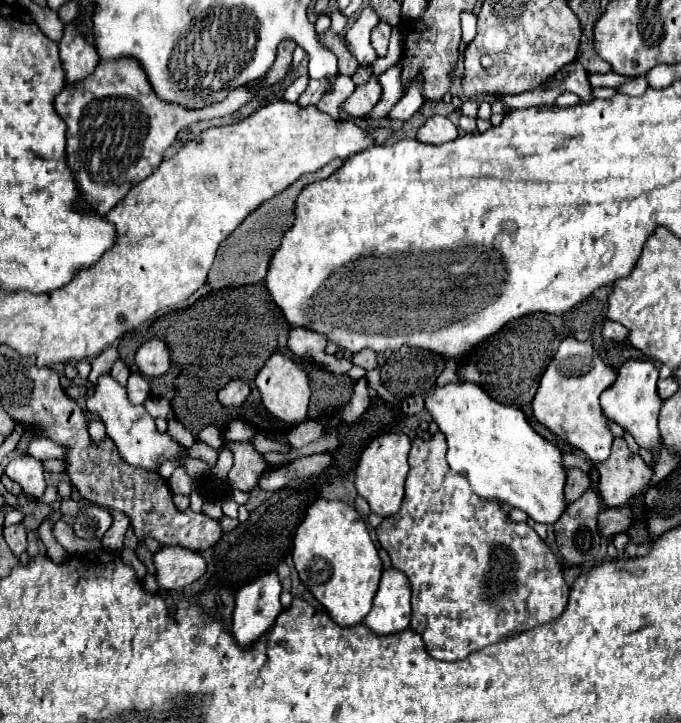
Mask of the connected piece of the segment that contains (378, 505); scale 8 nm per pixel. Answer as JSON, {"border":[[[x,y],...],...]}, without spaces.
{"border":[[[390,432],[374,438],[362,452],[356,468],[356,490],[370,504],[370,510],[382,518],[400,510],[404,498],[404,480],[408,474],[408,450],[410,438],[404,432]]]}

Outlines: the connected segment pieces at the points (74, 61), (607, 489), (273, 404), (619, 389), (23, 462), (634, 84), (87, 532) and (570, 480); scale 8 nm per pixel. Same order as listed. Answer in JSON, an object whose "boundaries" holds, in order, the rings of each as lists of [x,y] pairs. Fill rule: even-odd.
{"boundaries":[[[[74,22],[66,24],[64,36],[60,40],[60,62],[66,72],[66,84],[78,84],[86,80],[98,66],[96,50],[76,32]]],[[[622,438],[612,444],[610,458],[598,466],[598,488],[606,506],[622,506],[636,498],[652,480],[652,466],[632,454]]],[[[272,356],[272,360],[268,360],[268,364],[264,364],[264,368],[260,370],[260,376],[256,376],[256,388],[260,392],[262,406],[270,416],[288,424],[298,424],[306,418],[310,386],[306,372],[296,362],[284,360],[284,356]]],[[[626,360],[618,368],[616,382],[600,394],[602,412],[620,424],[624,430],[628,430],[638,446],[652,450],[656,444],[660,444],[660,432],[658,432],[658,412],[662,406],[662,400],[656,392],[656,380],[658,380],[658,368],[650,360]]],[[[22,456],[22,458],[14,458],[12,462],[8,462],[8,466],[4,468],[6,476],[10,480],[14,480],[16,484],[22,486],[22,496],[24,498],[40,498],[46,490],[46,482],[44,482],[44,468],[42,462],[32,458],[32,456]]],[[[636,78],[636,80],[630,80],[628,84],[620,86],[618,90],[620,90],[620,92],[624,92],[624,94],[632,94],[632,96],[642,96],[646,88],[648,88],[646,80],[644,80],[644,78]]],[[[88,506],[88,508],[82,508],[74,520],[74,534],[78,538],[96,538],[100,540],[106,530],[110,530],[112,526],[112,514],[100,506]]],[[[576,468],[568,470],[568,474],[566,474],[566,486],[564,486],[566,504],[572,504],[580,496],[584,496],[588,488],[590,488],[590,478],[588,478],[586,472],[576,470]]]]}

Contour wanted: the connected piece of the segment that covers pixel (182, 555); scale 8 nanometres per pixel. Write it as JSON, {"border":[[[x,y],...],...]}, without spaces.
{"border":[[[164,546],[154,556],[156,582],[164,590],[178,590],[206,572],[206,562],[196,552],[182,546]]]}

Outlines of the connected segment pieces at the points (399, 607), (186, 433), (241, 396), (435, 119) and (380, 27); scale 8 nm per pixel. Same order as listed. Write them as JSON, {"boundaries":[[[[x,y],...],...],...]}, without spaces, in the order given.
{"boundaries":[[[[396,568],[384,570],[364,626],[376,636],[396,634],[410,626],[410,614],[410,584],[406,576]]],[[[175,418],[168,421],[167,433],[170,434],[176,442],[182,444],[182,446],[186,446],[186,448],[190,448],[196,440],[191,432]]],[[[232,380],[232,384],[226,384],[224,390],[218,392],[218,400],[220,400],[220,404],[226,406],[226,408],[238,408],[238,406],[246,400],[248,394],[250,394],[248,384],[244,384],[242,380],[240,380],[240,382],[238,382],[238,380],[236,380],[236,382]]],[[[430,116],[418,130],[418,140],[424,144],[444,144],[454,140],[460,130],[444,116]]],[[[378,22],[371,33],[371,44],[380,58],[388,52],[388,38],[390,38],[390,26],[386,22]]]]}

